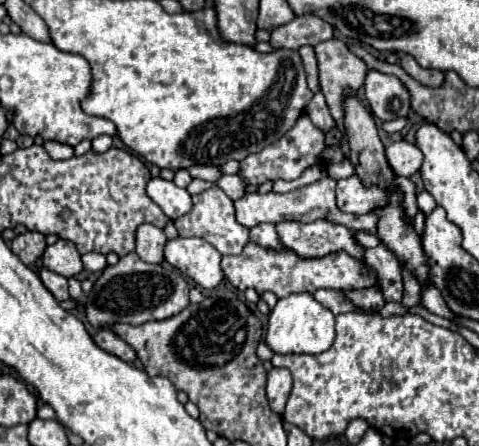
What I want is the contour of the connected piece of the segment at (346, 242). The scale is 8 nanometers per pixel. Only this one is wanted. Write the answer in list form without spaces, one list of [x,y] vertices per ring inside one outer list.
[[[326,218],[314,220],[310,224],[304,224],[304,222],[280,222],[280,224],[276,224],[276,230],[280,234],[282,244],[300,258],[324,258],[324,256],[328,256],[332,252],[340,252],[340,250],[348,252],[356,260],[364,258],[364,246],[358,244],[358,240],[354,236],[354,230],[350,230],[350,228],[342,226],[342,224],[334,224],[334,222],[326,220]]]

